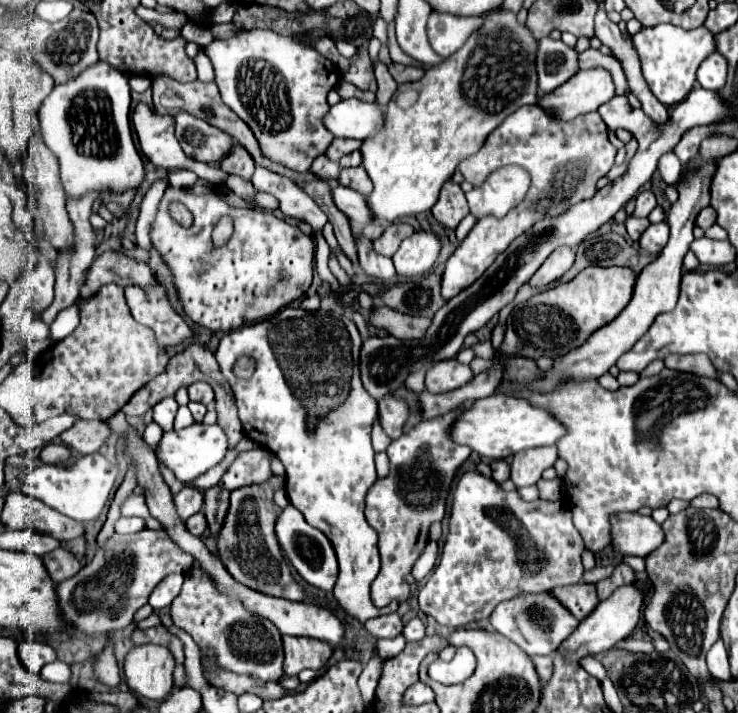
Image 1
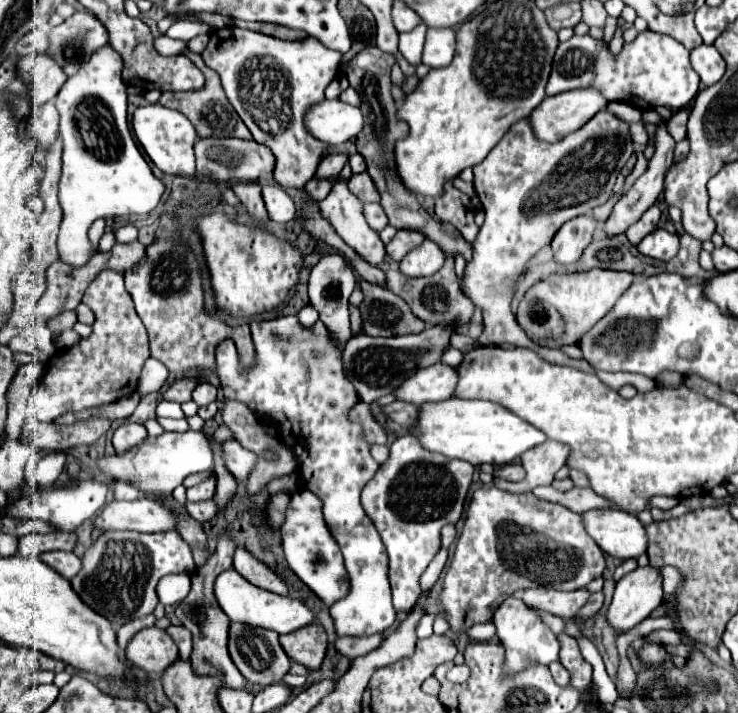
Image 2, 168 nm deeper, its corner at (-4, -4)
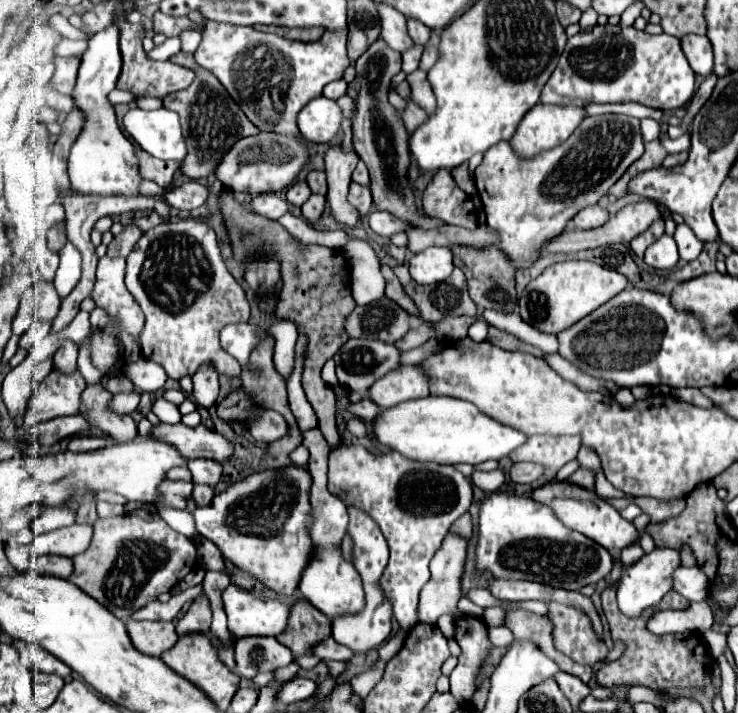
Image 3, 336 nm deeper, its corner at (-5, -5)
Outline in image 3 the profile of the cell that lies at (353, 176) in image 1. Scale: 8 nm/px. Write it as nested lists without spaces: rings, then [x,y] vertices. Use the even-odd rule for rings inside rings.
[[[356,182],[350,184],[350,196],[348,200],[354,204],[354,208],[358,208],[358,212],[362,216],[366,216],[372,210],[372,194],[368,186],[360,186]]]

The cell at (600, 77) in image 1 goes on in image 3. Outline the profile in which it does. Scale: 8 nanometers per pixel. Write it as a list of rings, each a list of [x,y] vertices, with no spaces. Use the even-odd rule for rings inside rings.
[[[536,104],[532,112],[524,116],[516,136],[512,136],[510,144],[514,146],[516,154],[534,156],[542,150],[556,148],[558,144],[566,142],[568,136],[578,128],[578,124],[586,118],[586,108],[568,104]]]

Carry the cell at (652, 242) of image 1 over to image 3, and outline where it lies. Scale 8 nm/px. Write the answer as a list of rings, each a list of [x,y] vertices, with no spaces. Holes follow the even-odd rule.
[[[664,234],[652,242],[644,252],[644,262],[656,270],[670,270],[678,262],[678,250],[672,236]]]

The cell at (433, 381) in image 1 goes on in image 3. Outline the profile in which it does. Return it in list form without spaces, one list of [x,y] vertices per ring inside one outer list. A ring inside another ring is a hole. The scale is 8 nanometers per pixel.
[[[400,366],[392,376],[378,380],[368,394],[380,408],[392,408],[412,398],[426,398],[430,396],[428,376],[420,366]]]

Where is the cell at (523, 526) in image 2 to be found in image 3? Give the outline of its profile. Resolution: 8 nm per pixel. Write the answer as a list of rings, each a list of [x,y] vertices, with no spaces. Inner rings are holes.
[[[496,490],[480,502],[478,512],[478,542],[474,552],[474,564],[480,574],[490,574],[500,580],[530,580],[548,584],[554,588],[580,590],[586,584],[596,584],[612,570],[612,556],[606,548],[600,548],[594,540],[588,540],[584,534],[578,534],[564,526],[554,510],[546,504],[532,500],[532,496],[518,496],[508,490]]]

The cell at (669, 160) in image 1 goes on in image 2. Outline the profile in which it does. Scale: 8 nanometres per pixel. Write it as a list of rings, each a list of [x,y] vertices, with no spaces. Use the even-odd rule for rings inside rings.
[[[679,109],[667,121],[667,131],[671,133],[671,137],[675,139],[675,142],[680,142],[687,138],[687,117],[689,117],[689,109]]]

